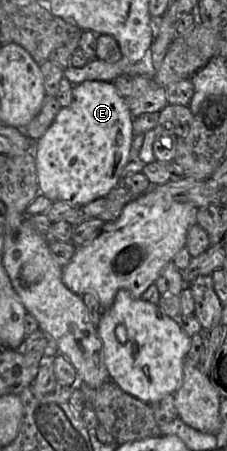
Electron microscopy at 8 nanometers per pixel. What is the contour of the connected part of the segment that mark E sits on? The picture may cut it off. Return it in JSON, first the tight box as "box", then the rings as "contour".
{"box":[33,81,134,207],"contour":[[[84,81],[80,84],[74,85],[71,92],[71,103],[60,109],[46,133],[33,143],[37,180],[43,195],[53,202],[63,201],[83,207],[98,198],[106,196],[111,190],[116,188],[120,183],[120,175],[123,169],[130,161],[129,155],[133,140],[133,118],[134,117],[129,110],[126,99],[120,95],[112,82]]]}

